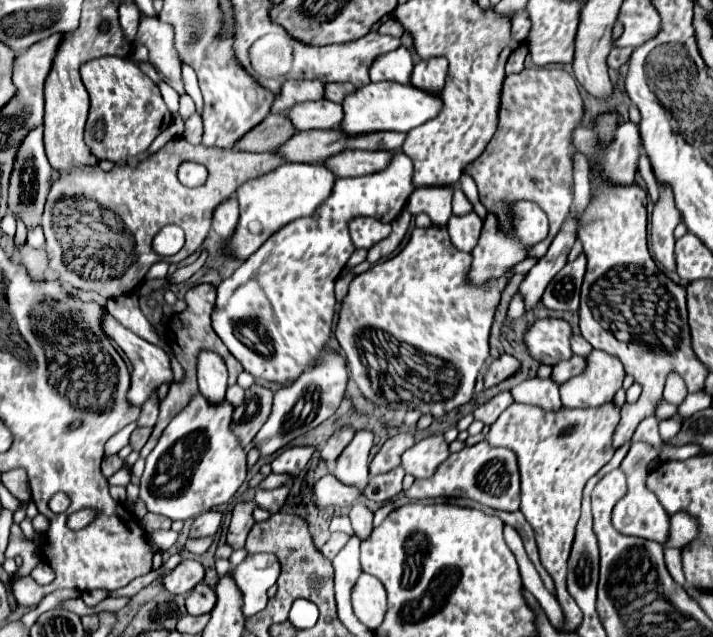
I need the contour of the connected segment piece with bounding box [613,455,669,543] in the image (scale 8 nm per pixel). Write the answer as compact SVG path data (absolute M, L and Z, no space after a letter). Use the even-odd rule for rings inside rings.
M653 455L651 459L623 459L621 463L621 471L627 477L627 485L629 491L627 495L615 505L613 509L613 527L623 533L623 535L635 535L635 537L647 537L647 539L655 539L659 543L665 543L667 533L669 533L669 515L665 513L665 509L661 507L661 503L657 501L657 497L653 493L647 491L645 487L645 473L647 473L647 465L657 459L657 455Z

